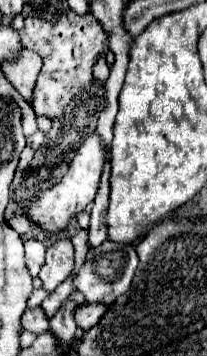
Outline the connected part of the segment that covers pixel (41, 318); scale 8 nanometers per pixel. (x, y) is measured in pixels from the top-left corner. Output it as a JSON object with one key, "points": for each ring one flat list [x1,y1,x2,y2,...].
{"points":[[35,307,35,309,25,309,23,317,21,317,21,325,27,331,33,331,35,335,43,333,45,329,49,329,49,317,45,315,43,307]]}

